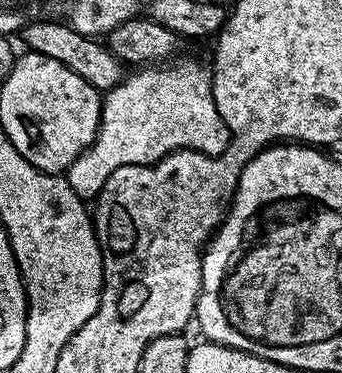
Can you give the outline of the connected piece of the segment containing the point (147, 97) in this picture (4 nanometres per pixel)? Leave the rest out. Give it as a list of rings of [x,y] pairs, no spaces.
[[[175,57],[165,64],[151,64],[135,69],[133,72],[127,73],[122,81],[118,82],[110,90],[105,91],[102,100],[102,122],[98,125],[98,134],[94,137],[94,143],[64,171],[65,180],[72,188],[72,192],[76,192],[76,196],[80,196],[83,200],[97,199],[98,193],[102,190],[102,185],[106,183],[108,176],[112,176],[112,172],[116,172],[116,168],[124,168],[125,166],[151,166],[153,162],[158,162],[169,154],[175,154],[178,150],[199,150],[202,154],[222,154],[226,151],[230,143],[230,129],[224,124],[224,120],[220,120],[220,116],[216,112],[216,100],[212,100],[211,71],[207,67],[205,70],[194,58],[182,57]]]

